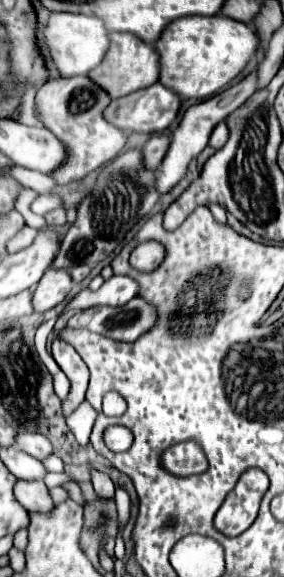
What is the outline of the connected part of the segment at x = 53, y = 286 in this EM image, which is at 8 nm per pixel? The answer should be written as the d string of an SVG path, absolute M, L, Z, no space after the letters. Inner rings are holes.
M51 268L43 278L39 280L35 292L33 292L33 310L35 312L47 312L49 308L63 302L73 286L71 276L65 270Z

